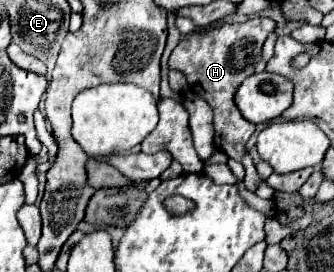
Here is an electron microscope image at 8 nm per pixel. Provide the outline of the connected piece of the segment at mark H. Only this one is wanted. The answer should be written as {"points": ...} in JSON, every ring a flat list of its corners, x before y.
{"points":[[252,18,252,20,240,22,240,24,224,24,208,34,192,34,192,36,184,38,174,48,174,52,170,54,170,60,168,60,170,70,172,68,182,70,190,88,198,88,196,94,202,96,214,110,216,148,244,164,244,168,246,168,244,184,248,190,254,190,260,182,260,176,252,164,252,158,246,152,246,142,252,136,256,126,252,122,244,120,242,114,238,112,238,108,234,104,234,92,242,84,244,78,254,74,254,64,260,62,258,54,262,52,262,44,264,44,266,36,274,32,274,28,276,28,276,22,270,18]]}

